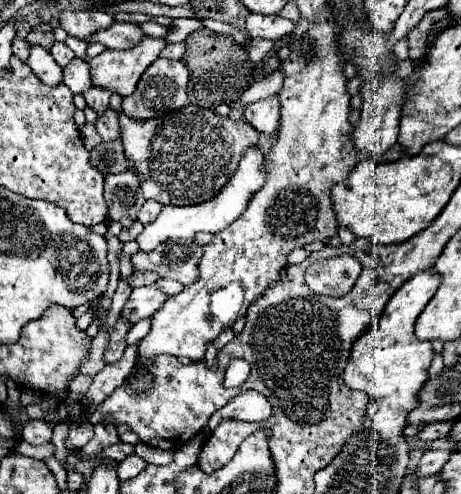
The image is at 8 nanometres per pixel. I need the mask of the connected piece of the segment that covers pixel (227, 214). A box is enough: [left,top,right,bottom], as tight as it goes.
[137,146,267,250]

